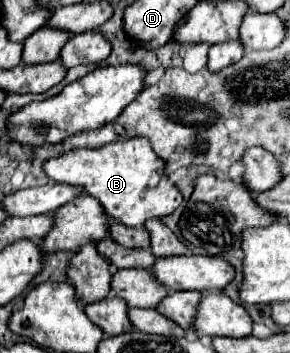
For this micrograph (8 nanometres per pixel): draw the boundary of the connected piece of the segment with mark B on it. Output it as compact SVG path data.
M142 136L100 148L76 148L44 162L50 180L84 186L84 192L94 196L110 218L126 226L142 226L150 218L168 216L182 204L182 192L170 182L164 168L164 160L152 152L152 146Z

